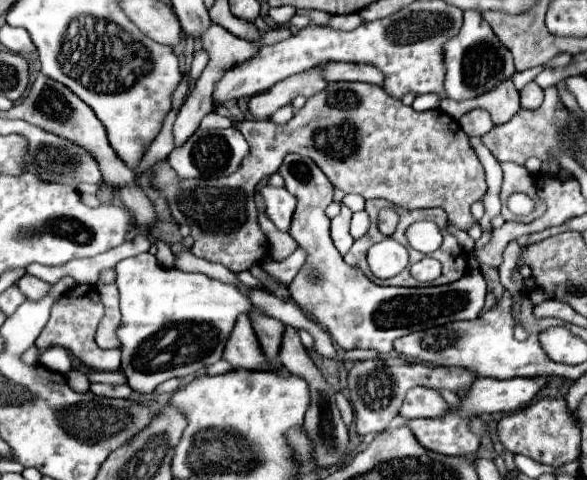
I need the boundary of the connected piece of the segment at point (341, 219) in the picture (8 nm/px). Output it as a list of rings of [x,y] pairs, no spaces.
[[[341,205],[341,213],[335,219],[331,219],[331,239],[341,255],[345,255],[353,245],[353,237],[349,235],[349,221],[351,209],[345,205]]]

